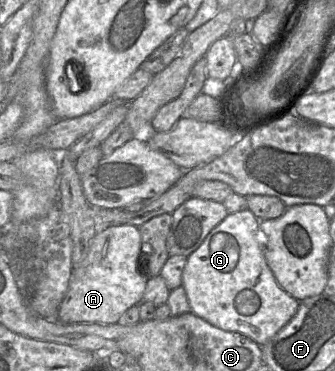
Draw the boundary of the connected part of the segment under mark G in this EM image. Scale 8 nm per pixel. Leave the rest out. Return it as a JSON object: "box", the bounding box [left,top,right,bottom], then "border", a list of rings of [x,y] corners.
{"box":[182,210,299,345],"border":[[[249,210],[228,214],[213,228],[202,244],[187,257],[182,273],[191,313],[228,332],[238,332],[258,345],[264,345],[295,315],[299,301],[277,283],[264,257],[259,220]]]}

